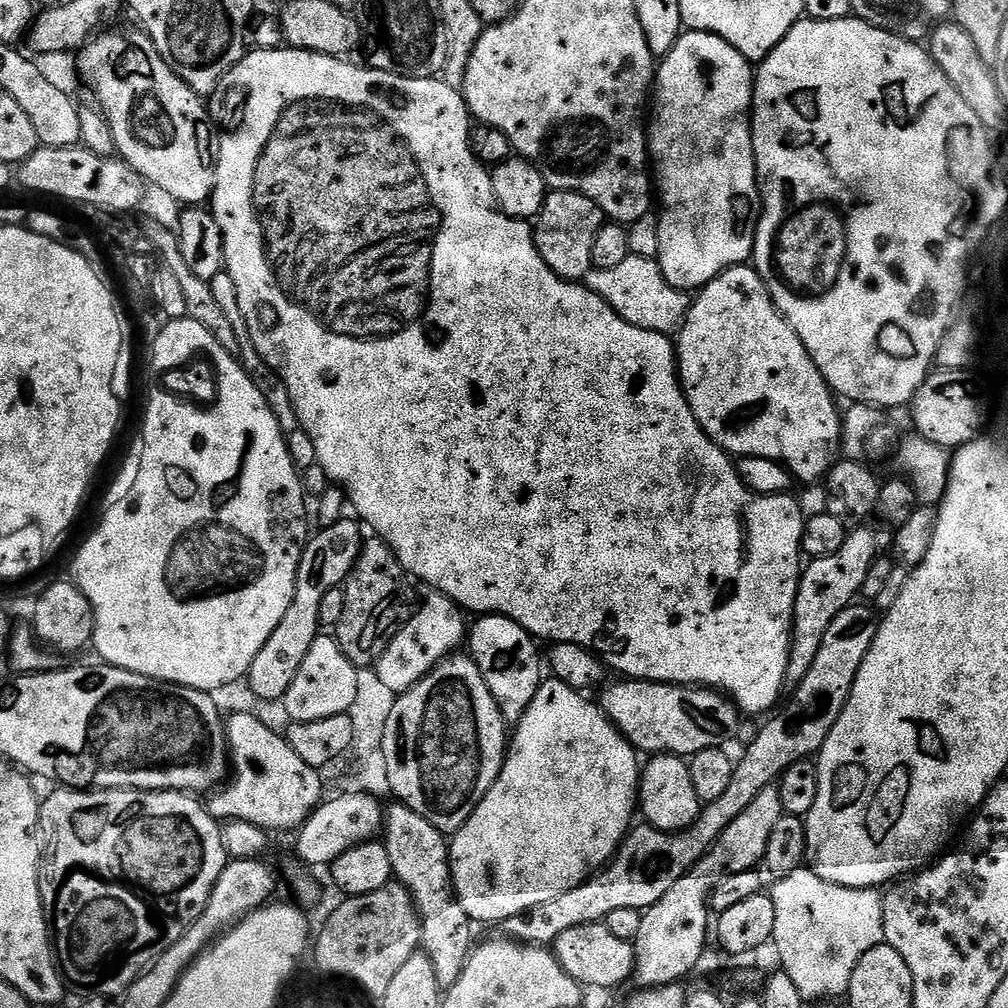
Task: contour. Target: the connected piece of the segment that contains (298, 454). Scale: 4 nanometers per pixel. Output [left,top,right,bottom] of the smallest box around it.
[210,271,316,469]

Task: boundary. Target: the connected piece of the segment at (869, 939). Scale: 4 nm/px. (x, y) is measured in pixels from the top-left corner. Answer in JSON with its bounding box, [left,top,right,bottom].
[770,866,885,1001]

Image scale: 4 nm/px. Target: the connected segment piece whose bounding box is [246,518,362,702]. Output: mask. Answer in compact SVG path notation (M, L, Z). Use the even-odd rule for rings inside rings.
M341 518L335 524L321 527L320 533L305 548L303 545L296 561L296 583L292 599L288 601L288 609L262 648L254 654L246 673L247 686L260 702L279 701L283 697L306 650L310 650L316 641L316 623L320 620L320 592L343 583L362 547L361 525L355 519L352 520Z

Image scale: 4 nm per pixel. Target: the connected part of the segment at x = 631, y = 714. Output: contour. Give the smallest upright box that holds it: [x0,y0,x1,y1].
[598,678,737,758]

